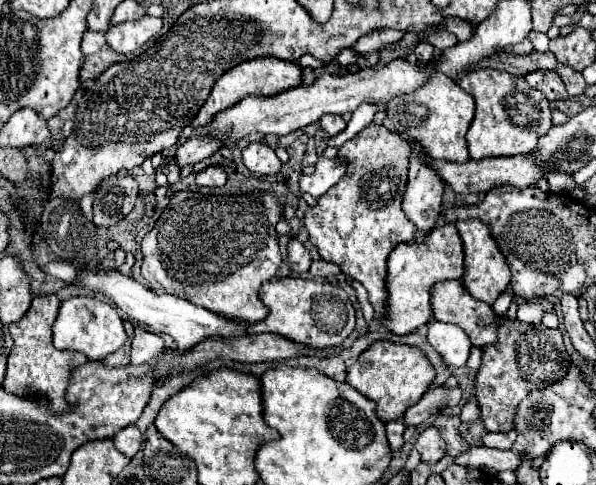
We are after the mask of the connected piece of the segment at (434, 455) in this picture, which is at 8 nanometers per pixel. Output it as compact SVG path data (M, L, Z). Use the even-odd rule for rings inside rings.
M436 428L424 430L418 436L418 440L416 440L414 446L420 452L422 462L426 462L426 464L436 464L446 454L446 442L442 440L442 436L440 436L440 432Z

